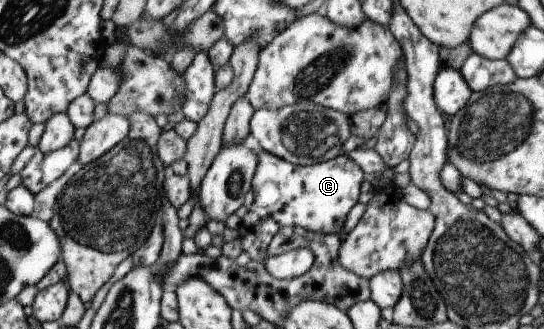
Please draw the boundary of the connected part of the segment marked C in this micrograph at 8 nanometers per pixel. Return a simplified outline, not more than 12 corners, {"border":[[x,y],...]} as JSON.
{"border":[[254,147],[238,228],[259,262],[283,227],[339,234],[366,176],[346,153],[293,166]]}

